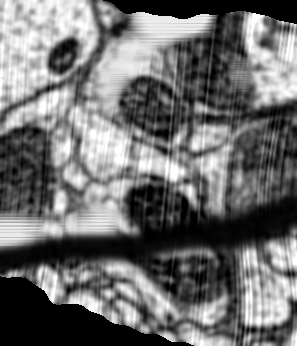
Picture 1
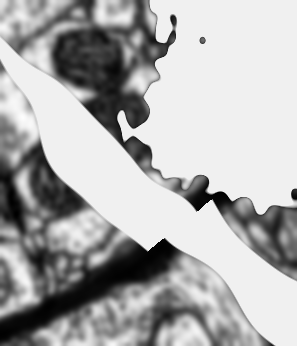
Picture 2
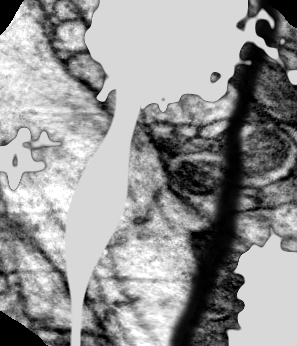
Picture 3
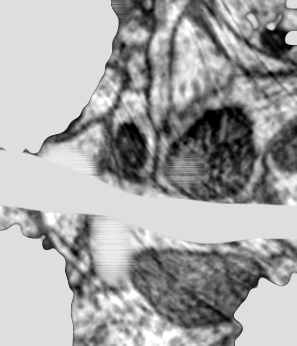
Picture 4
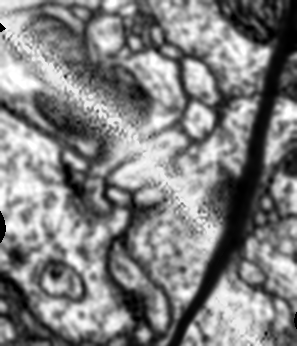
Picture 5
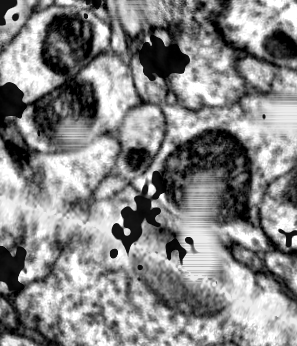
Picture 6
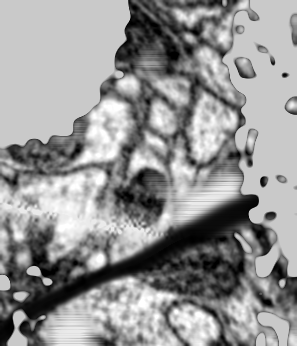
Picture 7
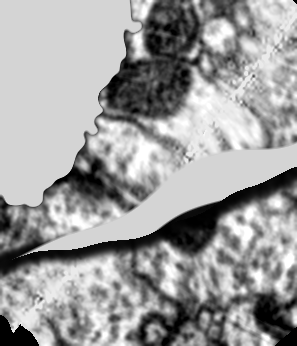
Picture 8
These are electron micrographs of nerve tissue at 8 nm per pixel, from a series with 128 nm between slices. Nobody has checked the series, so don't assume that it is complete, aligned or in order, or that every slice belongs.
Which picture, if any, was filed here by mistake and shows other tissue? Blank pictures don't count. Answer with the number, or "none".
3

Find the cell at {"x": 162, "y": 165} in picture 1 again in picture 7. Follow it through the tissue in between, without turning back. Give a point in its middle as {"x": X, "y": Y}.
{"x": 184, "y": 174}

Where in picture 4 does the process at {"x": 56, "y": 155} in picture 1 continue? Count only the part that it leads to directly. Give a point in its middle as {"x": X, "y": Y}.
{"x": 132, "y": 27}

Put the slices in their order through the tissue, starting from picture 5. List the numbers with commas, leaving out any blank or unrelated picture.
5, 8, 2, 6, 4, 7, 1

